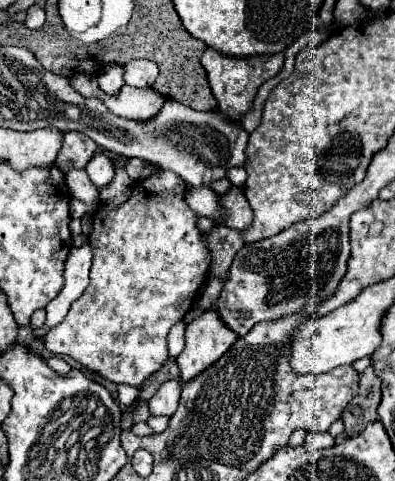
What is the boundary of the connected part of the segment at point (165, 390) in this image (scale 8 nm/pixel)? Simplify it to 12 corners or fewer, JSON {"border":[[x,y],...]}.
{"border":[[162,383],[148,401],[150,415],[166,415],[178,407],[182,385]]}

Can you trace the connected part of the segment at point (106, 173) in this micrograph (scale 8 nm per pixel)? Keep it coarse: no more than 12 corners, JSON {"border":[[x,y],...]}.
{"border":[[104,153],[86,165],[90,181],[98,189],[114,179],[114,165]]}

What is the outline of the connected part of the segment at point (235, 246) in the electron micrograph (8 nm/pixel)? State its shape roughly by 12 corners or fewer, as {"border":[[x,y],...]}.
{"border":[[214,225],[202,239],[212,255],[210,273],[226,279],[240,231]]}

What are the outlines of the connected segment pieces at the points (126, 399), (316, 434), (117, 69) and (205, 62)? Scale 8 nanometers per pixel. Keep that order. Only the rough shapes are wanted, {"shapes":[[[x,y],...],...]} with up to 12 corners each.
{"shapes":[[[118,385],[118,403],[132,405],[138,389],[130,385]],[[310,431],[306,445],[326,449],[334,445],[334,437],[322,431]],[[106,65],[98,85],[108,95],[120,93],[124,85],[122,65]],[[284,53],[200,57],[220,111],[240,121]]]}

